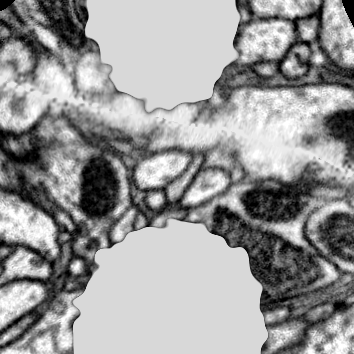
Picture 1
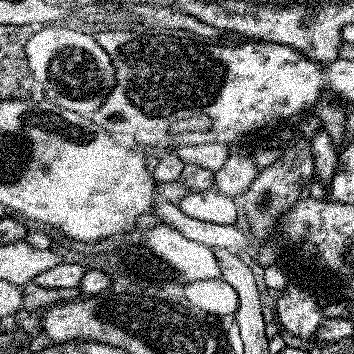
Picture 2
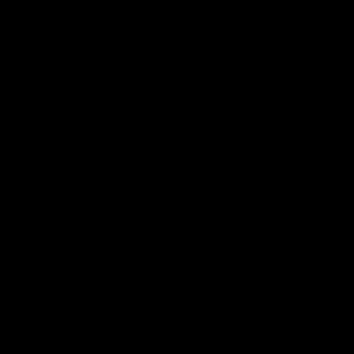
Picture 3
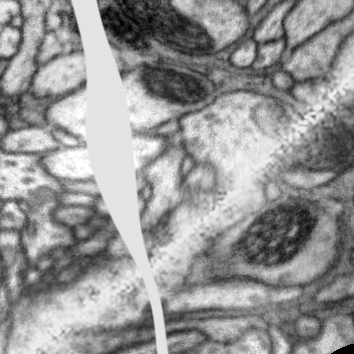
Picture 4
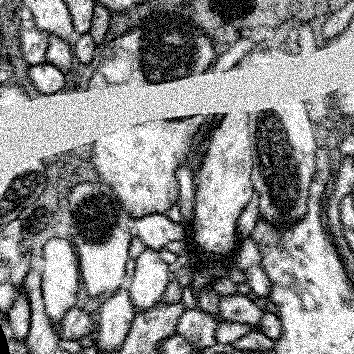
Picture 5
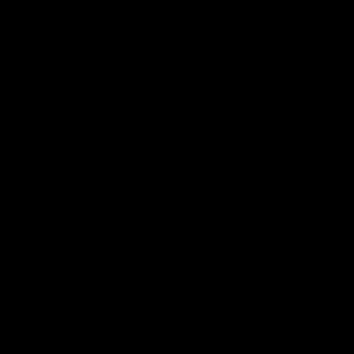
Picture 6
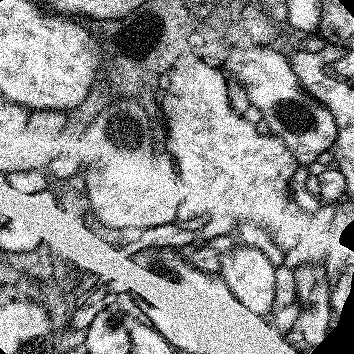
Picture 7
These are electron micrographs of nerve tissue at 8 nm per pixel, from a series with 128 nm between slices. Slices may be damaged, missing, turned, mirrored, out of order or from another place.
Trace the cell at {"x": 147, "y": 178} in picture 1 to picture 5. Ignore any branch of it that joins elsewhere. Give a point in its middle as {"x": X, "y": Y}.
{"x": 150, "y": 278}

